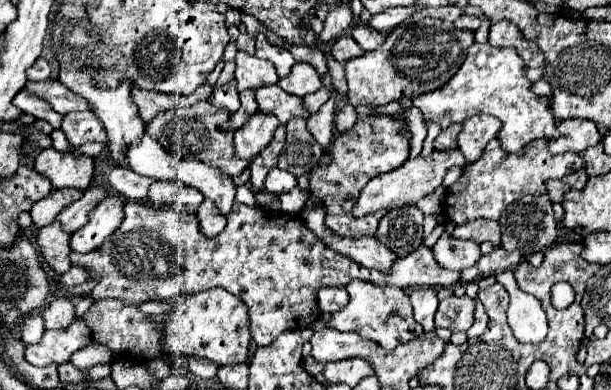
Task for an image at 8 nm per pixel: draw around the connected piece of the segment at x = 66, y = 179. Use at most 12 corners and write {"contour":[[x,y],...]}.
{"contour":[[47,147],[35,169],[55,189],[85,191],[95,165],[87,155]]}

